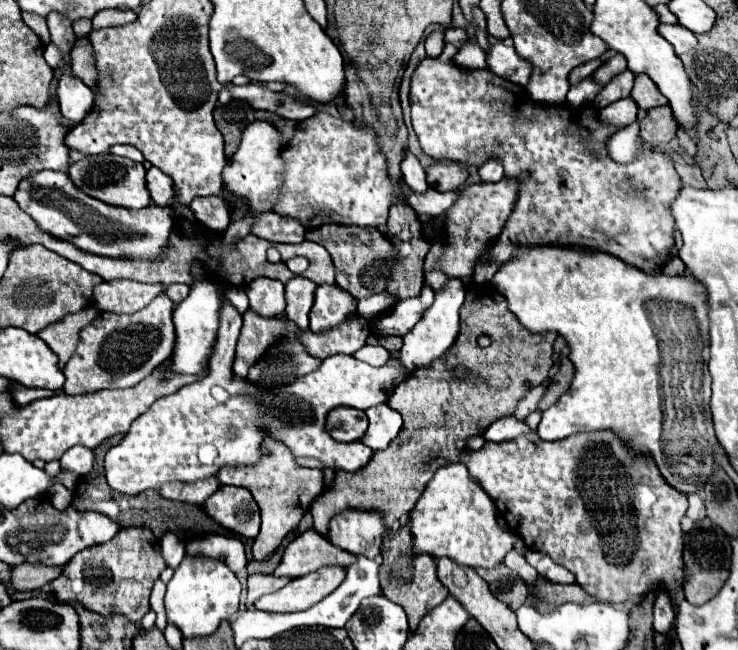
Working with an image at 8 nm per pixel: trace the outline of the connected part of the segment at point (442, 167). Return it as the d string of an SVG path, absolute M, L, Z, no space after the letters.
M436 163L426 171L426 175L430 187L438 191L454 191L468 179L468 171L460 163Z

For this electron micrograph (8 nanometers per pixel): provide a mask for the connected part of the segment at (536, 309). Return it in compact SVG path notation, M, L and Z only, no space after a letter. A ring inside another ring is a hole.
M536 243L536 245L516 245L514 255L502 263L502 269L498 269L498 273L492 279L494 287L506 297L510 311L520 319L520 323L530 329L532 333L546 333L546 331L556 331L558 335L562 335L570 347L570 361L576 367L576 375L572 379L572 387L568 393L564 393L550 409L546 409L542 413L542 421L538 425L538 435L546 441L554 441L554 439L564 439L572 433L580 433L580 431L596 431L596 429L612 429L618 433L618 437L622 437L624 441L630 443L630 447L636 453L650 453L664 479L670 481L672 487L676 487L682 493L694 493L696 489L700 489L710 473L712 473L712 461L714 461L714 453L718 447L716 435L714 435L714 427L712 427L712 417L710 417L710 373L708 373L708 305L706 305L706 289L696 283L696 281L688 281L684 277L664 277L664 275L656 275L650 277L642 271L638 271L636 267L620 261L614 255L606 255L602 251L590 251L590 249L580 249L580 247L560 247L560 245L552 245L552 243ZM672 309L672 339L668 337L668 315ZM664 367L670 369L668 375L668 383L664 379Z

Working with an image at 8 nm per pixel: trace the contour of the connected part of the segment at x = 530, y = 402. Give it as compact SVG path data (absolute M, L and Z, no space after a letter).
M546 381L544 385L538 385L538 387L530 389L530 393L528 393L520 403L518 403L518 407L516 407L516 411L514 411L514 417L520 417L520 419L524 421L532 411L536 411L538 401L540 401L540 397L544 395L546 387L548 387L548 381Z

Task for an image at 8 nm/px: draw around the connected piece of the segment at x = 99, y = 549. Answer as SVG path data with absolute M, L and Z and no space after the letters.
M128 527L120 529L108 543L94 545L74 555L64 567L60 577L50 581L54 597L62 603L82 603L86 609L102 615L122 615L132 623L138 623L150 611L150 593L166 563L160 555L160 541L150 529Z

